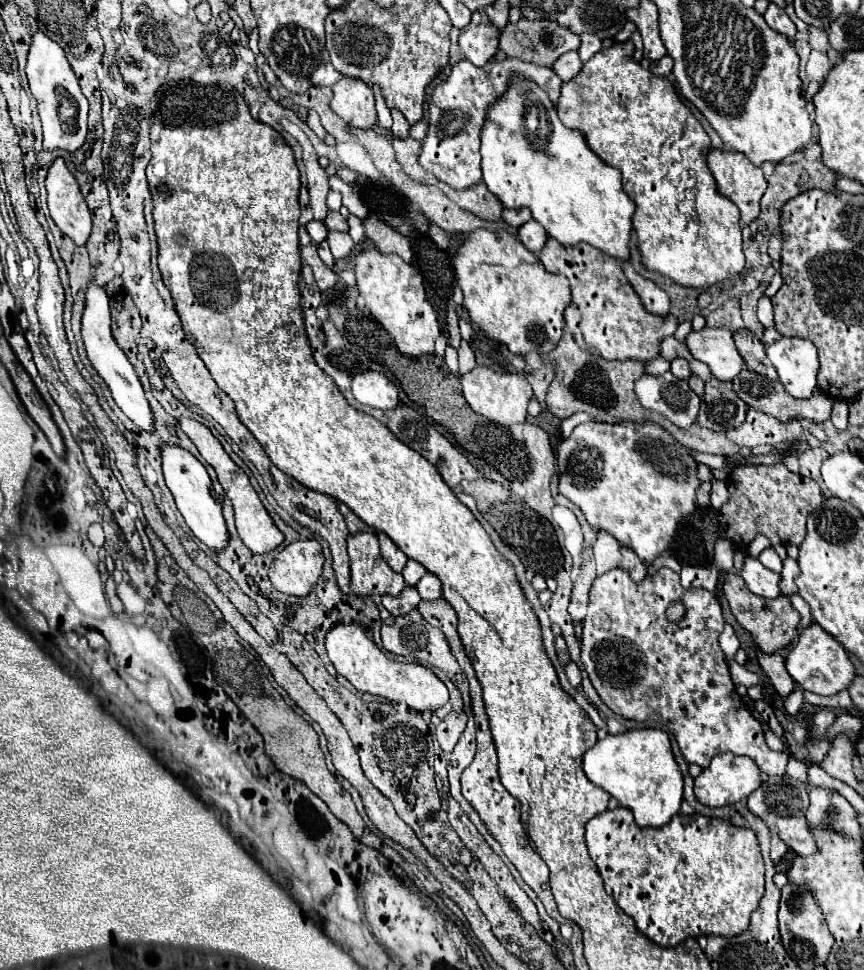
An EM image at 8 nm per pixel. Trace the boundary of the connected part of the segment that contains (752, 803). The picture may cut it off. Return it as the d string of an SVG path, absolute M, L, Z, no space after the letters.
M789 775L783 777L767 777L761 787L749 795L749 811L763 819L771 833L779 835L797 855L813 855L817 851L817 841L811 835L805 823L805 811L809 807L809 795L803 783L791 779Z

